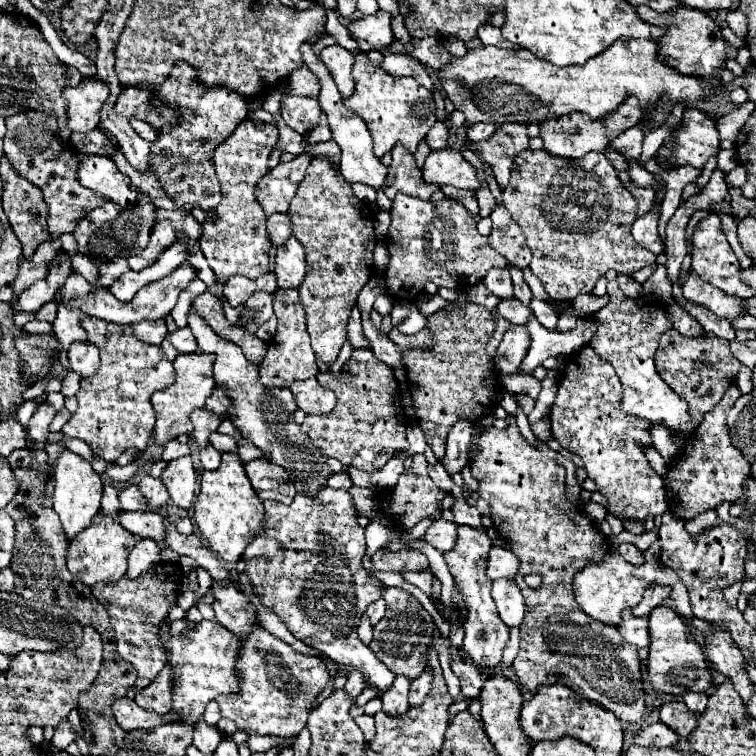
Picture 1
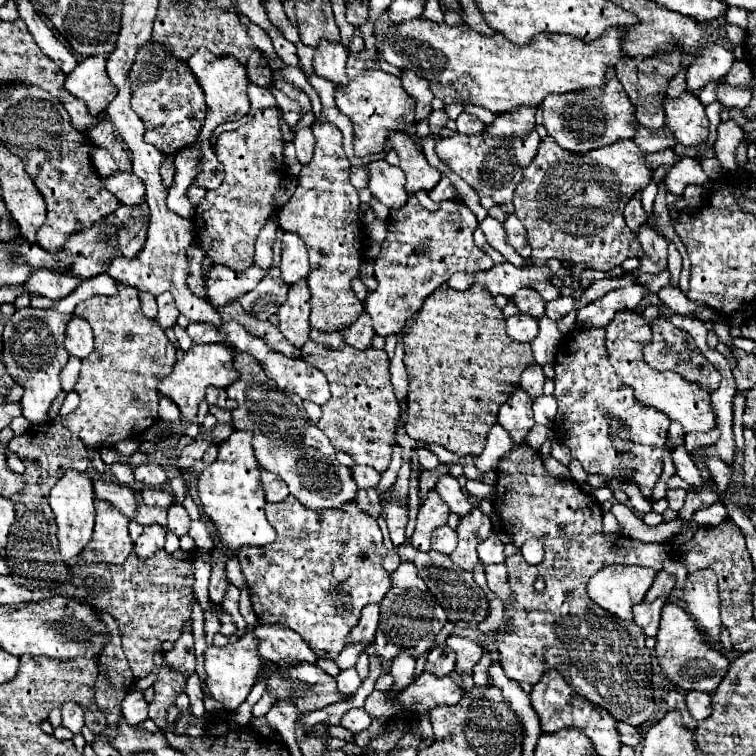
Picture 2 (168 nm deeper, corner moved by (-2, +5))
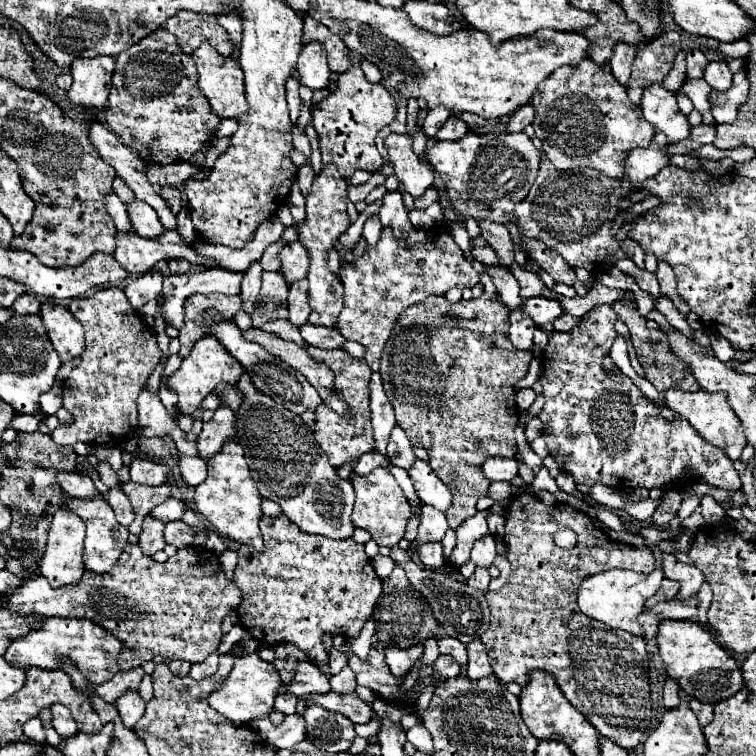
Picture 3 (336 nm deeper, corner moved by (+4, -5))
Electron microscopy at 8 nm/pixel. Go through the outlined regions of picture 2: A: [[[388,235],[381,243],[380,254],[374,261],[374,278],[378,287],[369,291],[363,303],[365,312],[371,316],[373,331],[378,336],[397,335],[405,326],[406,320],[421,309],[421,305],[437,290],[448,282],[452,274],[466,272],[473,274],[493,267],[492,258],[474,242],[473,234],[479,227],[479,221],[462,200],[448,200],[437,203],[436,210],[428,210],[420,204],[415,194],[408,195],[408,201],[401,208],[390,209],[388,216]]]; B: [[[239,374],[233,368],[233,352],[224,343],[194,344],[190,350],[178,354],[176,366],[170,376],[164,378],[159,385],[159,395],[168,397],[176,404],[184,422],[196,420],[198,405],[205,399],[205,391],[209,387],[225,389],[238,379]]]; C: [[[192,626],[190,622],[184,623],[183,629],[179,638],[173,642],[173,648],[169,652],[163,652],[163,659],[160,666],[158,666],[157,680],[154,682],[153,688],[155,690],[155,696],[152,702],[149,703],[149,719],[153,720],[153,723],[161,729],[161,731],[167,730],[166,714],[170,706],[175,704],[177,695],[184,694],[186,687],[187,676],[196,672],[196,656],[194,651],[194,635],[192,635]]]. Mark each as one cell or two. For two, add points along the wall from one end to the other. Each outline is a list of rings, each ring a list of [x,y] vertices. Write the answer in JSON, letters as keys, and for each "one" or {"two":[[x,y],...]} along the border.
{"A":"one","B":"one","C":{"two":[[162,662],[165,661],[173,669],[186,676]]}}

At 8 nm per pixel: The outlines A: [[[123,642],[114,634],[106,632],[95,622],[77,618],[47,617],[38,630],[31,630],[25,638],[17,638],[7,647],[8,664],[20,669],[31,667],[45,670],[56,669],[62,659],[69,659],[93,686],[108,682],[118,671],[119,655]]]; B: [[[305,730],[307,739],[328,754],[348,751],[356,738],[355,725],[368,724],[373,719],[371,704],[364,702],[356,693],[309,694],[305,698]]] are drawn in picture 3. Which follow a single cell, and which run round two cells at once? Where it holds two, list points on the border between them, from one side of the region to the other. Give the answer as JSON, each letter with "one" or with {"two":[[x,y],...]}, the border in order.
{"A":"one","B":{"two":[[305,704],[318,704],[330,711],[340,713],[354,725]]}}

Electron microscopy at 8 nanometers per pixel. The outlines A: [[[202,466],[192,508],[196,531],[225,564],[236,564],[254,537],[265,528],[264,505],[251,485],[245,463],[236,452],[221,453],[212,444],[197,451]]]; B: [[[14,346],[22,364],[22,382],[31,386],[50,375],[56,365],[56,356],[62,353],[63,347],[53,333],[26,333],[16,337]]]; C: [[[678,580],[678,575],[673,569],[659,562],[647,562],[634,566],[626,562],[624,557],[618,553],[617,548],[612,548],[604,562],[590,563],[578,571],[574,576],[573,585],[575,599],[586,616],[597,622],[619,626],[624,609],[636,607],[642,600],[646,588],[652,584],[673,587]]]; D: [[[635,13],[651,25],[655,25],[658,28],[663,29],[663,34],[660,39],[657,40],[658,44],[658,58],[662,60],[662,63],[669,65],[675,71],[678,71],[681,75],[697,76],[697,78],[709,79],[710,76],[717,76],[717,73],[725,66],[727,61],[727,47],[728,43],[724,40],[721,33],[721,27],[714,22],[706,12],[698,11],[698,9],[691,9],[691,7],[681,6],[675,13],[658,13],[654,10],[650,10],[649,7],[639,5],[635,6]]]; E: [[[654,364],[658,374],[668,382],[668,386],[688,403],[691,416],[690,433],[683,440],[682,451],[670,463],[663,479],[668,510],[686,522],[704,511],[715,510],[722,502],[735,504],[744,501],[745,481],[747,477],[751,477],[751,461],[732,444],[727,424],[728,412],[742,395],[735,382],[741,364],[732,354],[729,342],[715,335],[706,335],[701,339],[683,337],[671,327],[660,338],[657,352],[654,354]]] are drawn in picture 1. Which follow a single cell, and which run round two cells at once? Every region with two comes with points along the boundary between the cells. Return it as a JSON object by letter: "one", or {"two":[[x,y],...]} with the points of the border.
{"A":{"two":[[221,453],[220,462],[215,469],[202,470]]},"B":"one","C":"one","D":"one","E":{"two":[[734,382],[725,389],[719,400],[701,418],[701,421],[690,433]]}}

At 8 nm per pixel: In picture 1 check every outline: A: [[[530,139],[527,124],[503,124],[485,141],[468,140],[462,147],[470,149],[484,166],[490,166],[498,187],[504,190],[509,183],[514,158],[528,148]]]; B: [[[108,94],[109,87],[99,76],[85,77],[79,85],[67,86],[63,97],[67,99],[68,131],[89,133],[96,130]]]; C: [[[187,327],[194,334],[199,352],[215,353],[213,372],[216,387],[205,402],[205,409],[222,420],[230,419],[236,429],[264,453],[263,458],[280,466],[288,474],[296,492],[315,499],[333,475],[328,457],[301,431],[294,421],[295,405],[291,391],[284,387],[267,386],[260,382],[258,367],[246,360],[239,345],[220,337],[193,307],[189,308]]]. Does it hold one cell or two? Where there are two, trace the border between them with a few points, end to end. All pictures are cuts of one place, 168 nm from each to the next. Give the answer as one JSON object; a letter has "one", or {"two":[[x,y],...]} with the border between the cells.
{"A":"one","B":"one","C":{"two":[[216,386],[219,386],[228,395],[230,403],[226,409],[227,418]]}}

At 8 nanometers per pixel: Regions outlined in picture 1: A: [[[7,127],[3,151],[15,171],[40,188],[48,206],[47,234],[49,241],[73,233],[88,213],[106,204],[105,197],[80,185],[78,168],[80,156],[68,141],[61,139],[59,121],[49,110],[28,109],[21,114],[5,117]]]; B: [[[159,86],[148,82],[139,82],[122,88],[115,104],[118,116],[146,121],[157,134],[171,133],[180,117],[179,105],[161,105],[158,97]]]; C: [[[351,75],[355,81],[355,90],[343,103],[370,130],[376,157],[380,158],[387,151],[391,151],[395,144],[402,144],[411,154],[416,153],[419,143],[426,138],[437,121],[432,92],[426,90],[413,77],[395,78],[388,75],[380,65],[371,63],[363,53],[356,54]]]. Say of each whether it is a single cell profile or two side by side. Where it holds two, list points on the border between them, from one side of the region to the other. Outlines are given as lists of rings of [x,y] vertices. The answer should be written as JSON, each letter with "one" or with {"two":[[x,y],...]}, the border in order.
{"A":"one","B":"one","C":"one"}

